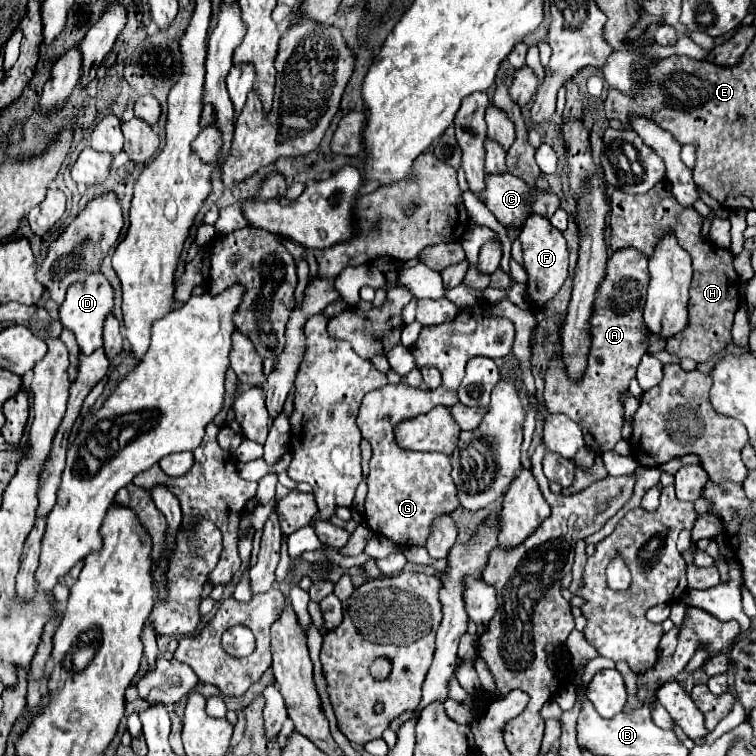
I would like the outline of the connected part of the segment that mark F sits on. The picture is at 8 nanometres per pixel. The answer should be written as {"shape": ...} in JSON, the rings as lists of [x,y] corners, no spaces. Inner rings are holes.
{"shape":[[[532,214],[526,222],[524,228],[518,236],[520,244],[522,244],[522,252],[524,252],[524,268],[528,272],[528,282],[526,282],[526,290],[528,290],[528,300],[532,304],[534,310],[544,308],[562,288],[562,284],[566,282],[568,276],[568,248],[566,248],[566,238],[562,236],[560,230],[556,230],[548,218]]]}

